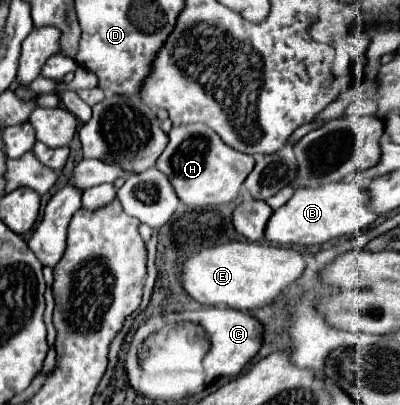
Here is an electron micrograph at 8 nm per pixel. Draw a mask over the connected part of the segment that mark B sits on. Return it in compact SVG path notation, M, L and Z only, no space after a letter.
M347 180L327 184L321 188L295 190L291 200L271 214L269 228L265 228L265 240L279 246L283 244L309 246L309 244L329 242L331 238L337 236L361 232L377 218L365 204L367 204L367 192Z

